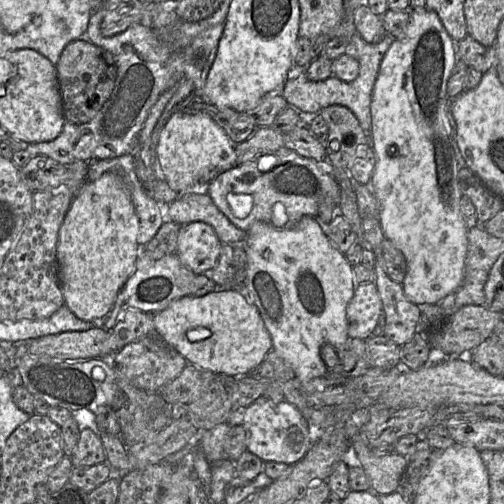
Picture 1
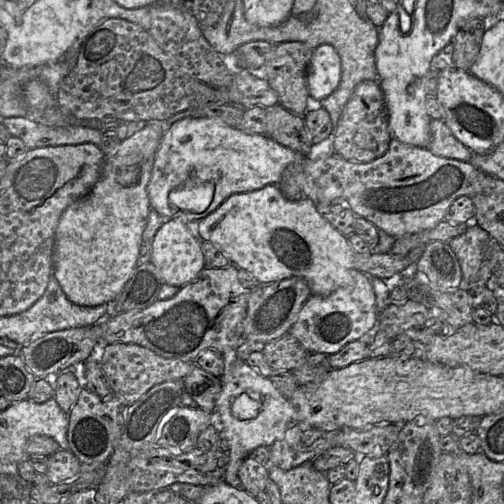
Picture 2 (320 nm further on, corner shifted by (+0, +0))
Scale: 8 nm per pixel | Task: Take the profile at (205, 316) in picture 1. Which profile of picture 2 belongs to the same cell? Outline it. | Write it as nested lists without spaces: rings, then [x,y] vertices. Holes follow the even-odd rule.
[[[290,277],[267,285],[260,285],[251,292],[243,321],[243,341],[252,340],[266,344],[289,332],[297,316],[312,295],[308,283],[301,277]]]

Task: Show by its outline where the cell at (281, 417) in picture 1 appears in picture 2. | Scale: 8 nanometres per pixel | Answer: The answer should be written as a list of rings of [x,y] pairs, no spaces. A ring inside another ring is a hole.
[[[236,360],[231,366],[224,365],[220,381],[221,391],[214,411],[218,415],[219,425],[230,447],[226,453],[228,463],[223,480],[234,488],[240,488],[238,470],[243,460],[257,447],[270,447],[282,437],[287,427],[294,423],[294,411],[289,400],[280,393],[272,381],[260,375],[245,361]]]

